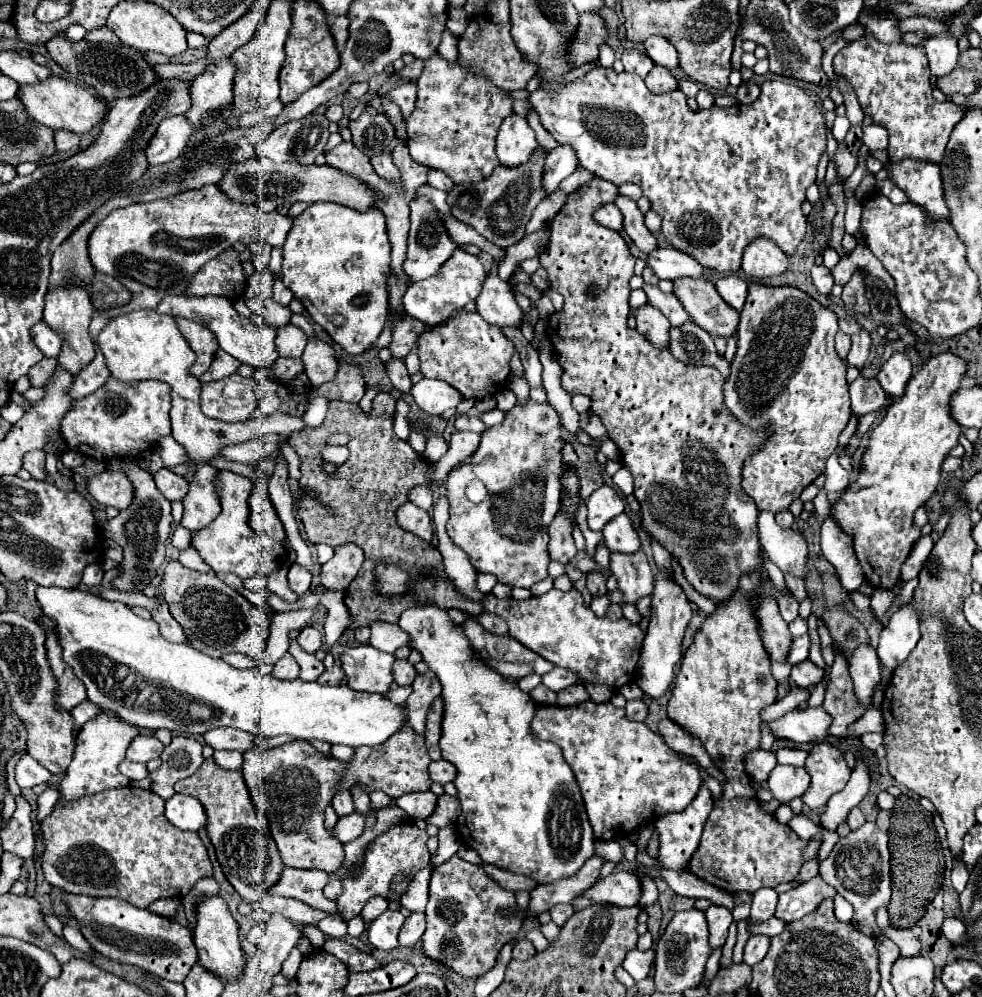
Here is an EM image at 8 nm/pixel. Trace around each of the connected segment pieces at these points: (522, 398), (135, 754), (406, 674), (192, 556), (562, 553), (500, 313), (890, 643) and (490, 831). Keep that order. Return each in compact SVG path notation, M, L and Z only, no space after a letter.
M510 374L508 388L514 390L514 394L516 394L516 398L518 398L518 404L528 402L528 392L530 392L530 388L528 388L528 382L524 380L522 374Z
M138 736L138 738L132 740L132 746L128 746L126 756L132 762L146 764L154 758L160 758L162 750L164 750L164 746L156 736Z
M396 660L392 670L394 670L394 682L396 682L398 686L408 686L408 684L412 684L414 678L418 676L414 664L410 664L408 660Z
M193 547L180 551L179 561L184 566L193 570L216 575L212 569L200 558L198 552Z
M558 512L556 518L552 520L550 528L550 544L548 544L548 552L550 552L550 558L560 562L560 564L568 564L572 560L572 556L576 556L576 546L574 546L574 540L572 540L572 522L562 514Z
M488 276L484 280L482 292L478 296L478 314L494 326L520 328L524 322L524 312L518 306L514 292L508 282L498 276Z
M912 606L900 608L892 614L888 626L880 634L880 644L876 648L882 666L894 674L902 662L906 662L912 648L918 644L918 616Z
M436 606L410 608L400 614L400 628L412 636L412 648L422 652L424 662L436 672L442 684L444 698L444 722L442 722L442 758L458 768L456 788L462 814L458 816L458 832L468 848L474 848L478 856L506 872L524 874L538 884L570 878L584 866L594 852L594 830L584 810L584 802L576 784L576 778L566 764L562 750L552 744L530 736L530 722L536 712L536 702L524 694L518 684L504 680L486 662L482 662L462 628L454 624L444 610Z

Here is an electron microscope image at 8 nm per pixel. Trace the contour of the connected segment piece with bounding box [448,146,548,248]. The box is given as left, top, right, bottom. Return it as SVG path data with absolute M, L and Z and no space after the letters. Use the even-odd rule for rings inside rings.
M538 146L532 152L532 158L524 162L524 166L498 166L488 178L474 184L456 184L452 192L448 192L448 204L452 208L454 218L472 226L480 236L498 248L508 248L522 240L524 228L534 214L534 208L546 198L544 182L544 158L546 150Z

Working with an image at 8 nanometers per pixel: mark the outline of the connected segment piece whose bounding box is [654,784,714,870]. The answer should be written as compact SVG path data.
M702 784L698 796L694 798L694 802L686 810L676 812L676 814L664 814L664 816L660 816L654 822L654 828L656 828L658 836L660 836L660 854L658 854L658 860L660 860L662 868L684 870L684 866L688 866L688 858L692 858L692 854L696 852L696 846L700 844L700 834L704 830L708 814L712 812L712 806L714 806L714 802L712 802L710 790L708 790L706 784Z

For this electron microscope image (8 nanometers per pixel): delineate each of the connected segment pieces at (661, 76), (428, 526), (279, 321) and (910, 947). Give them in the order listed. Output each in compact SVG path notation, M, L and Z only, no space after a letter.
M654 66L644 82L650 88L650 92L656 92L656 94L664 94L664 92L678 88L678 80L668 70L664 70L660 66Z
M404 504L396 510L396 518L398 518L398 524L402 528L406 528L408 532L416 534L418 538L422 538L424 542L432 542L432 518L428 512L424 512L422 508L414 506L414 504Z
M254 298L254 300L248 300L248 306L250 306L252 314L262 316L268 322L268 326L272 326L272 328L286 326L292 316L292 312L286 306L276 304L272 298Z
M890 926L882 930L882 934L896 942L896 946L900 948L900 956L916 956L920 952L920 942L912 930L896 930Z

